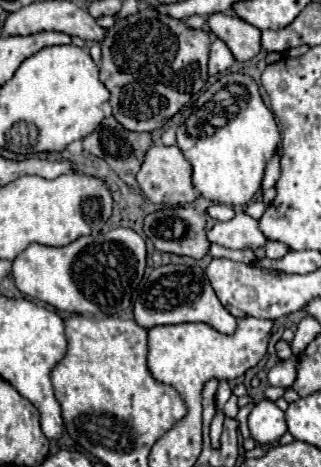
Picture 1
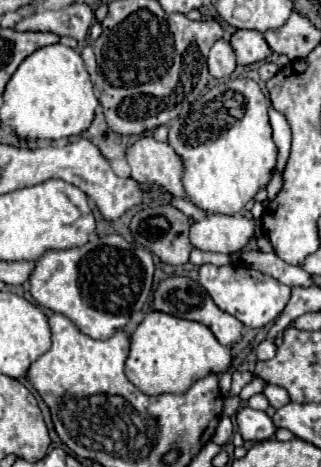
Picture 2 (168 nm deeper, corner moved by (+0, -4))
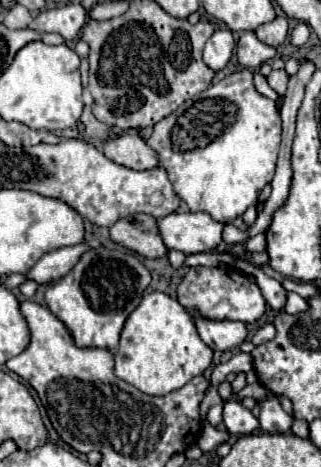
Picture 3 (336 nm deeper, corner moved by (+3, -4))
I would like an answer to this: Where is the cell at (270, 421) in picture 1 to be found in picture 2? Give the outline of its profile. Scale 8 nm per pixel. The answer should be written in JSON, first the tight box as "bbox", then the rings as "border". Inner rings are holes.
{"bbox":[236,408,278,442],"border":[[[240,408],[236,416],[236,424],[238,424],[238,432],[246,442],[268,440],[278,430],[274,420],[266,412],[252,410],[252,408]]]}

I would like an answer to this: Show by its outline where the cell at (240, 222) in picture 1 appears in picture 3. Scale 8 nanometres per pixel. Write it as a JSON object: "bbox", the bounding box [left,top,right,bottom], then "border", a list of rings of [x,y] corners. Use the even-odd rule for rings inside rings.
{"bbox":[157,212,223,254],"border":[[[173,212],[157,220],[163,244],[167,250],[179,250],[183,254],[197,254],[197,252],[213,252],[221,244],[223,224],[215,222],[205,212]]]}

